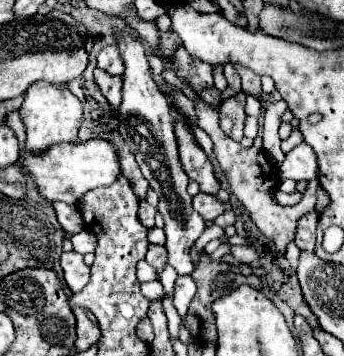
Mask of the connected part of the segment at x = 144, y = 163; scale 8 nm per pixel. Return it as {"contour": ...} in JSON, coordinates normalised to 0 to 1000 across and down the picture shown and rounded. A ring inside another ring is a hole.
{"contour":[[[346,93],[340,104],[346,104],[340,126],[363,171],[358,284],[346,295],[346,374],[358,379],[358,396],[381,413],[381,430],[392,435],[416,480],[416,497],[433,508],[439,531],[456,537],[462,548],[456,593],[468,593],[480,615],[480,697],[488,711],[488,739],[497,750],[509,750],[520,772],[549,772],[567,756],[555,733],[552,694],[596,649],[596,621],[555,581],[555,548],[544,542],[549,497],[538,492],[520,447],[520,407],[503,368],[497,301],[480,267],[451,239],[451,228],[439,222],[439,194],[410,121],[398,121],[363,93]]]}

